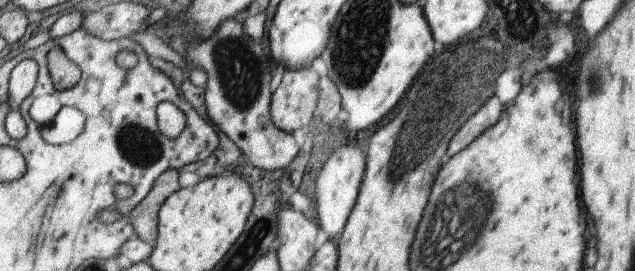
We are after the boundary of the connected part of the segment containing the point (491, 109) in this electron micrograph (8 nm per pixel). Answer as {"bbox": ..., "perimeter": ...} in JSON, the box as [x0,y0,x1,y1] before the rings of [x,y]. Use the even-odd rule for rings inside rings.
{"bbox":[449,96,503,156],"perimeter":[[[495,96],[493,100],[489,100],[485,104],[485,108],[481,108],[481,112],[477,112],[473,116],[473,120],[469,120],[461,132],[453,138],[453,142],[449,147],[449,156],[459,154],[464,148],[473,144],[488,128],[499,122],[499,116],[503,112],[503,104],[499,102],[499,98]]]}

